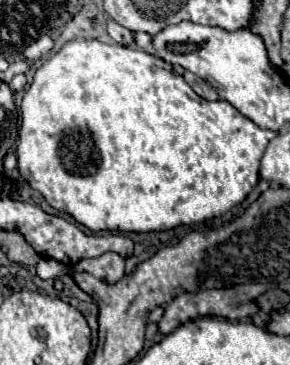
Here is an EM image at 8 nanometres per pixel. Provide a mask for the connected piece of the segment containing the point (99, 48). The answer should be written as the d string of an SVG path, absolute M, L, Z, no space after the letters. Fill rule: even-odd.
M74 39L68 41L58 53L54 53L48 61L44 61L36 73L30 89L24 93L22 99L22 127L19 131L16 155L17 169L20 175L30 183L32 189L40 191L44 199L58 211L64 211L72 215L78 223L88 227L90 231L166 231L178 225L192 225L206 219L214 219L224 215L230 207L242 203L246 195L256 187L260 179L260 159L270 139L274 139L274 133L270 130L260 129L254 125L248 117L244 117L238 109L234 109L228 101L204 101L200 95L196 95L190 85L184 81L182 75L174 73L172 65L142 51L142 49L130 49L116 43L100 43L96 39Z

